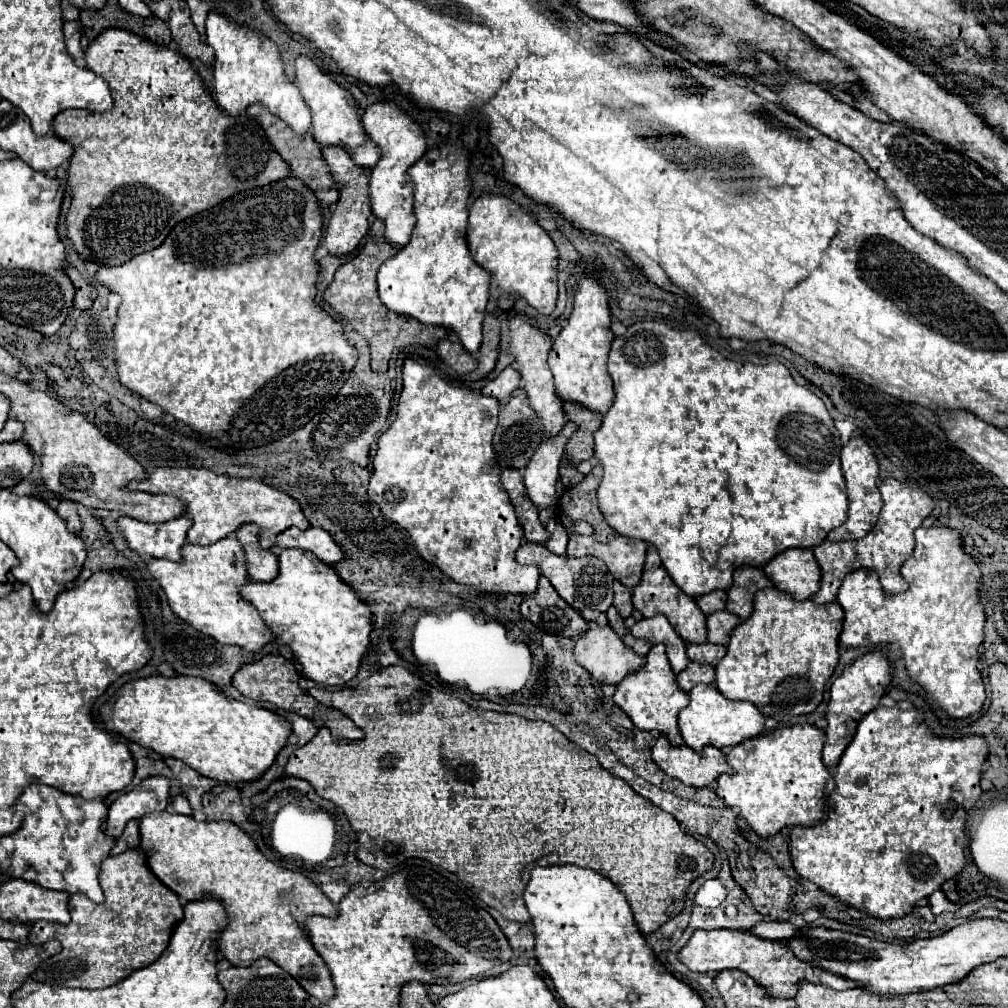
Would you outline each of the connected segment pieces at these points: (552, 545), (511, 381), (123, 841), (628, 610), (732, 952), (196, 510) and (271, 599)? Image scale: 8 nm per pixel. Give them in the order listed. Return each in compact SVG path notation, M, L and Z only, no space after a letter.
M562 524L556 526L556 530L552 532L550 540L546 542L546 548L558 556L564 556L566 554L566 546L568 546L568 532Z
M504 368L494 380L490 380L484 388L482 394L484 396L494 396L500 400L500 404L506 404L506 400L510 400L510 394L520 386L520 376L516 368Z
M132 820L130 824L128 824L128 828L122 832L122 836L118 838L118 842L116 842L116 846L112 848L112 852L110 854L122 854L122 852L126 852L128 848L138 848L140 846L140 830L138 830L138 820Z
M614 580L614 606L620 610L622 618L628 618L634 610L632 606L632 590Z
M696 930L688 944L678 952L678 958L682 964L686 964L694 972L708 972L716 976L718 972L726 968L736 968L752 976L760 986L768 990L770 996L774 998L794 998L798 992L798 984L802 980L814 982L814 984L824 984L836 990L846 990L854 988L856 984L850 984L850 980L842 980L842 976L834 976L822 968L814 968L812 964L802 964L794 954L790 954L790 948L782 942L766 940L760 938L752 932L742 932L742 930Z
M156 468L148 480L130 482L128 488L144 490L150 494L172 494L180 498L186 504L188 518L192 520L192 528L188 530L186 538L190 544L214 544L216 540L222 540L228 534L236 532L242 524L254 522L262 530L260 532L262 548L272 550L276 546L276 536L288 530L290 526L310 528L310 522L306 520L298 500L258 480L228 478L198 468Z
M282 550L280 574L272 582L248 582L242 596L256 606L262 620L294 652L302 674L322 686L344 686L356 678L368 654L372 612L358 594L334 574L332 566L306 550Z

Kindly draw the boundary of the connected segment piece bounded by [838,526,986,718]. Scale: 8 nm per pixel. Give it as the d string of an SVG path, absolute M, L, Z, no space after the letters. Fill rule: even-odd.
M936 526L936 528L918 528L916 532L914 554L902 564L902 576L910 584L904 593L886 595L882 592L876 572L866 568L854 570L842 582L838 592L838 602L842 604L846 618L840 634L840 644L848 648L862 646L862 642L872 642L874 646L896 643L906 660L906 670L914 682L918 682L942 708L954 718L966 718L982 710L986 692L984 682L978 670L978 648L984 642L984 606L978 598L978 588L982 582L982 570L978 562L964 552L962 534L958 530Z

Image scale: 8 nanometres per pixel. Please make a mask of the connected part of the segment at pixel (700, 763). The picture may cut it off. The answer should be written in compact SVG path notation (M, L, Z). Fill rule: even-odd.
M660 736L652 746L652 756L668 776L696 788L708 786L720 774L730 770L726 764L726 754L720 748L706 746L702 752L694 752L688 746L674 748L664 736Z

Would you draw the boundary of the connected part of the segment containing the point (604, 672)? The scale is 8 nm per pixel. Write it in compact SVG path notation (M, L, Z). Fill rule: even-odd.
M590 622L588 632L576 640L574 658L592 674L594 680L600 680L604 684L622 682L630 672L636 672L646 660L644 656L638 656L636 652L632 652L632 648L626 648L622 640L612 632L610 626L598 626L596 622Z

